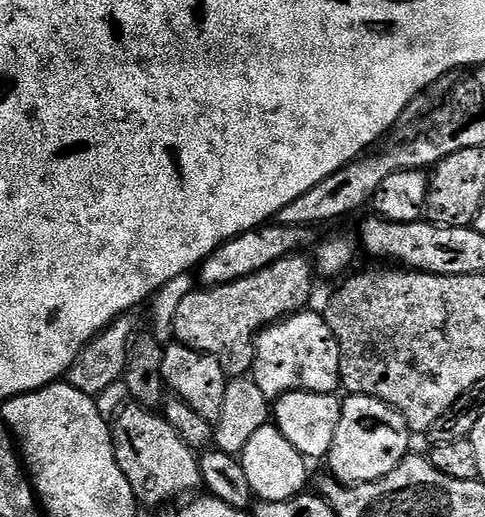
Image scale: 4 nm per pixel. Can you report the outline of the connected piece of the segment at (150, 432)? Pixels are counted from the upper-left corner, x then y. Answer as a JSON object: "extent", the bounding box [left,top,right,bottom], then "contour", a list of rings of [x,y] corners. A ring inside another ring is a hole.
{"extent":[111,405,200,501],"contour":[[[129,405],[117,419],[111,420],[112,448],[118,461],[118,469],[130,481],[130,489],[137,500],[144,501],[147,495],[176,495],[179,491],[199,488],[200,460],[197,452],[170,425],[163,414],[139,405]]]}

